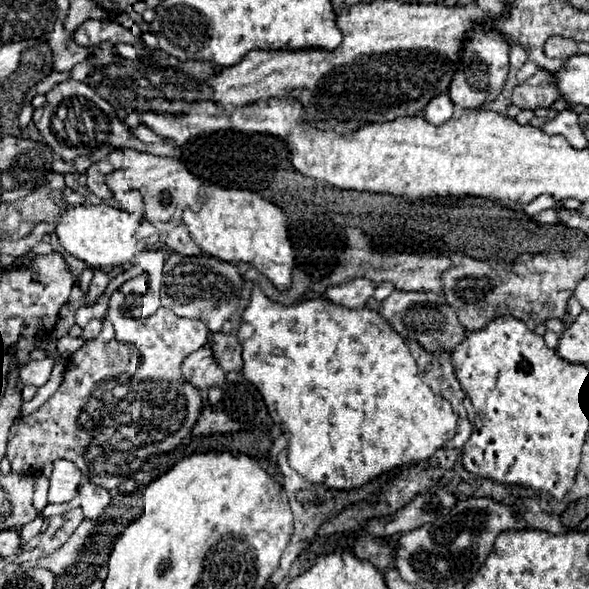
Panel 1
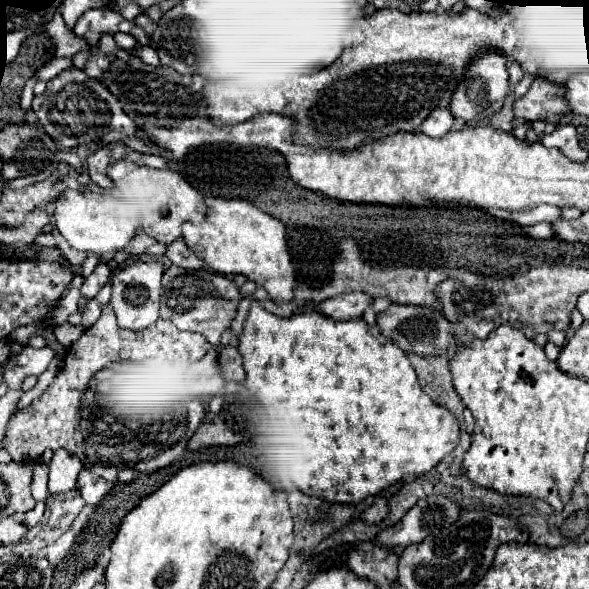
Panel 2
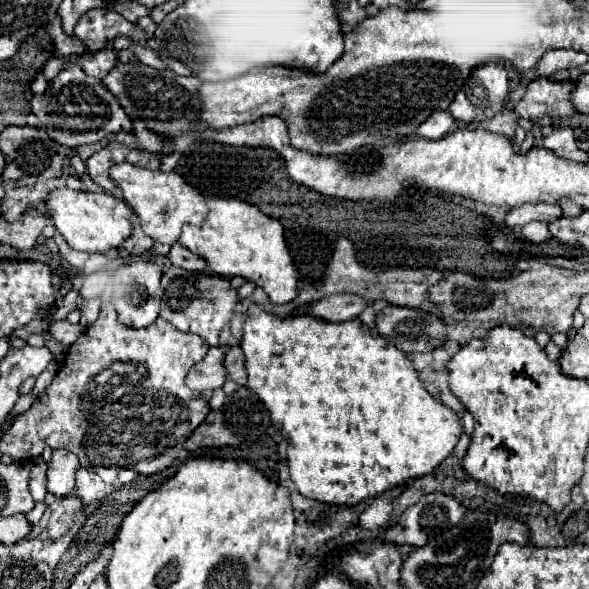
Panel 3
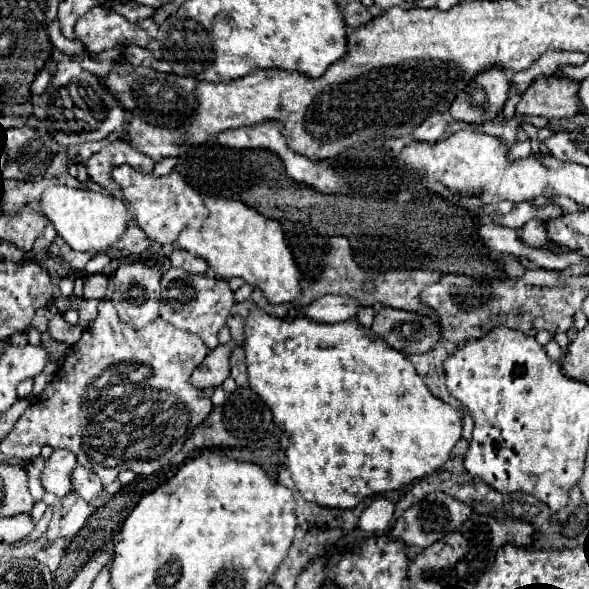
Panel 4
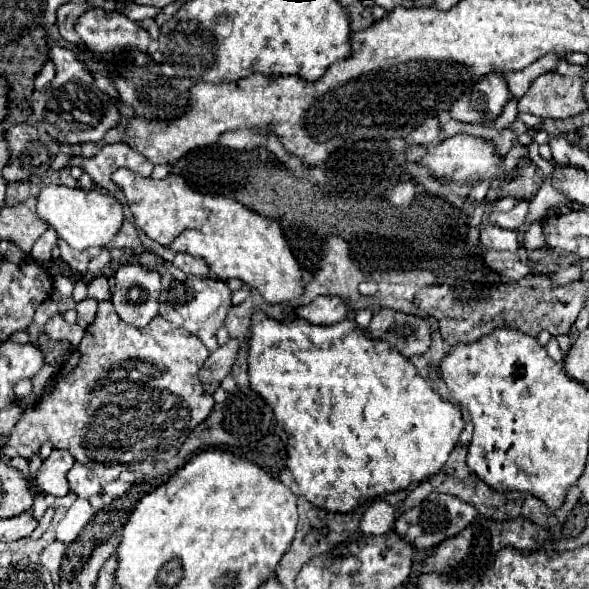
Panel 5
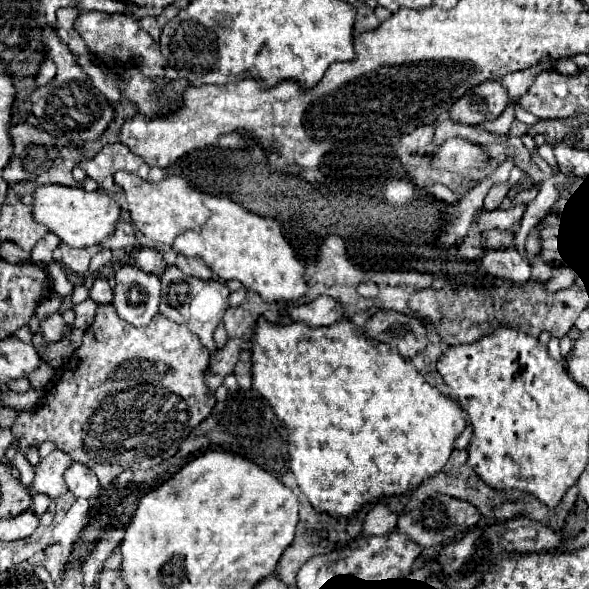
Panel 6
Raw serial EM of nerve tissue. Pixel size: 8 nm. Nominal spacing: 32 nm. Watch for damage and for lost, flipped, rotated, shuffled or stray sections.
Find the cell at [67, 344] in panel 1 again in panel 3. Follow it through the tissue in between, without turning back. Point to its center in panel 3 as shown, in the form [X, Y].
[65, 333]

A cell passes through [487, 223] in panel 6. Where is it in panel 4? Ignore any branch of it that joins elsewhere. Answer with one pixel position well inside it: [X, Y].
[523, 213]

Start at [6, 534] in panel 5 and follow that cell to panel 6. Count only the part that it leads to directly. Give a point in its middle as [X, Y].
[18, 529]

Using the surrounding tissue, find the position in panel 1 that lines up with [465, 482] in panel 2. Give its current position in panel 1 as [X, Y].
[465, 470]

